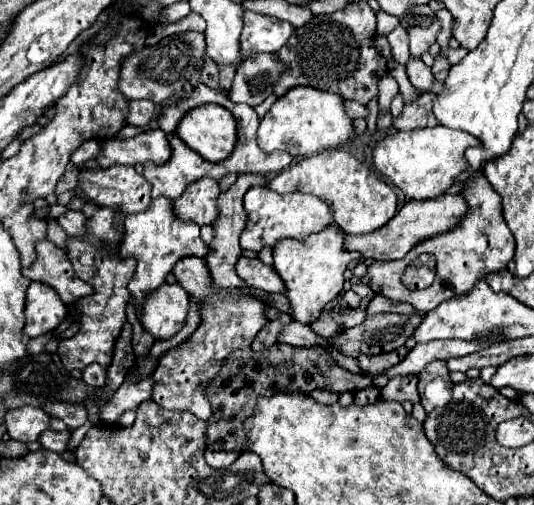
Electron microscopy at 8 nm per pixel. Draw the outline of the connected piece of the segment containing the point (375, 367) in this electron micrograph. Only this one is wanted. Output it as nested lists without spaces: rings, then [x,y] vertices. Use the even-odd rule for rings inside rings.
[[[400,347],[400,349],[392,351],[392,353],[384,353],[384,355],[372,355],[372,357],[370,355],[362,355],[362,357],[358,357],[358,361],[360,361],[360,367],[364,371],[368,371],[372,375],[378,375],[378,373],[388,371],[392,365],[398,365],[408,355],[408,351],[410,349]]]

